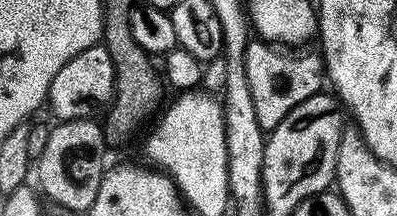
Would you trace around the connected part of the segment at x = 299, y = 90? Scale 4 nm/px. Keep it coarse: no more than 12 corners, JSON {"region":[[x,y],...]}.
{"region":[[250,41],[247,84],[262,130],[322,93],[320,53]]}

